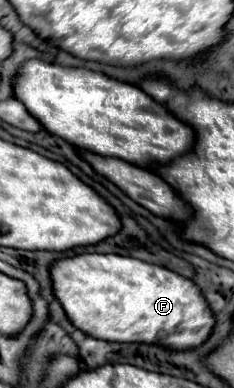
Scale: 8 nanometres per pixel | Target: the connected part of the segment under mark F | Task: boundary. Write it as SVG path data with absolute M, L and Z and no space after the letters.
M84 253L72 259L60 259L60 263L52 267L52 283L56 283L56 297L60 299L72 325L102 341L146 343L168 347L170 351L188 351L200 347L212 335L216 325L214 311L192 279L134 257Z

